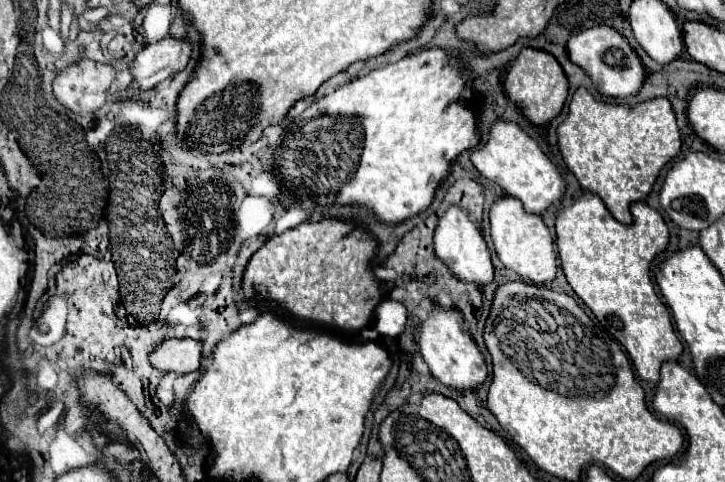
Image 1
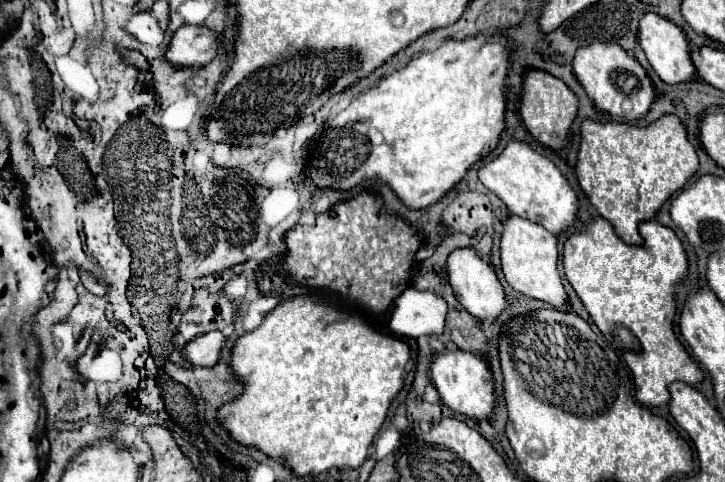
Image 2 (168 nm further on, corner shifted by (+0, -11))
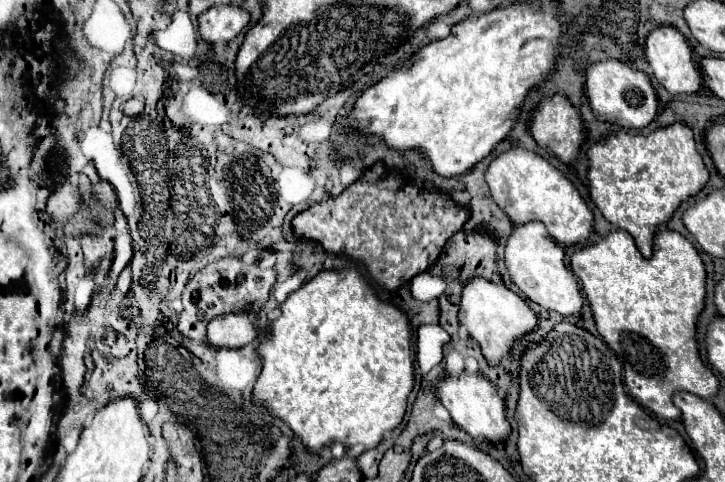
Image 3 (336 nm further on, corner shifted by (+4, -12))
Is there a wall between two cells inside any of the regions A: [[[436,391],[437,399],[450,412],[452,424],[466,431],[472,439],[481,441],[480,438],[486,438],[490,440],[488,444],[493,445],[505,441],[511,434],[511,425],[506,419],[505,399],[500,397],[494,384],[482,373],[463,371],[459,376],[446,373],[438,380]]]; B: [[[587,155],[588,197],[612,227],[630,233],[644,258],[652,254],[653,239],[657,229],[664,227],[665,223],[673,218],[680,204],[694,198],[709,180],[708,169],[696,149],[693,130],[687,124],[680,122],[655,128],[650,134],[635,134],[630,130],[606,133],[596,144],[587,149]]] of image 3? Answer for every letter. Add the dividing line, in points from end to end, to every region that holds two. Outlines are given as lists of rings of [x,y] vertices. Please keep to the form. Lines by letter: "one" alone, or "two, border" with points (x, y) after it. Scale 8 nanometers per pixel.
A: one
B: one

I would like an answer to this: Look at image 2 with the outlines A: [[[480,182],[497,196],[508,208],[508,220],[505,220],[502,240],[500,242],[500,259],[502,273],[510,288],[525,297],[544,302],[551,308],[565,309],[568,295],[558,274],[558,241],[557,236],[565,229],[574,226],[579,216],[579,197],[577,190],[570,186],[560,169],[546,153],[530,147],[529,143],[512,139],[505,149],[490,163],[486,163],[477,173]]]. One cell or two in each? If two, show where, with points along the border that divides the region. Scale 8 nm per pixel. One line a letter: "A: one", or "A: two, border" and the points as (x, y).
A: two, border (509, 214), (517, 214), (521, 218), (528, 218), (538, 222), (556, 236)

